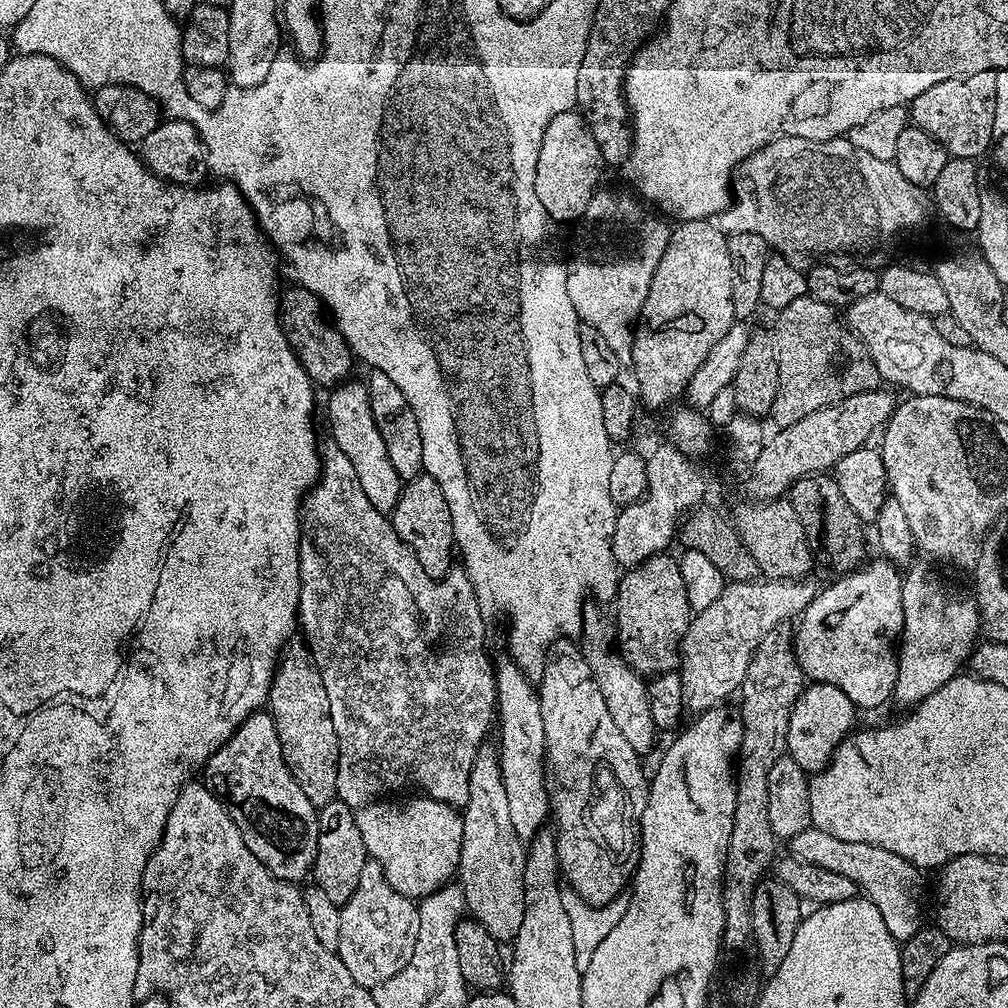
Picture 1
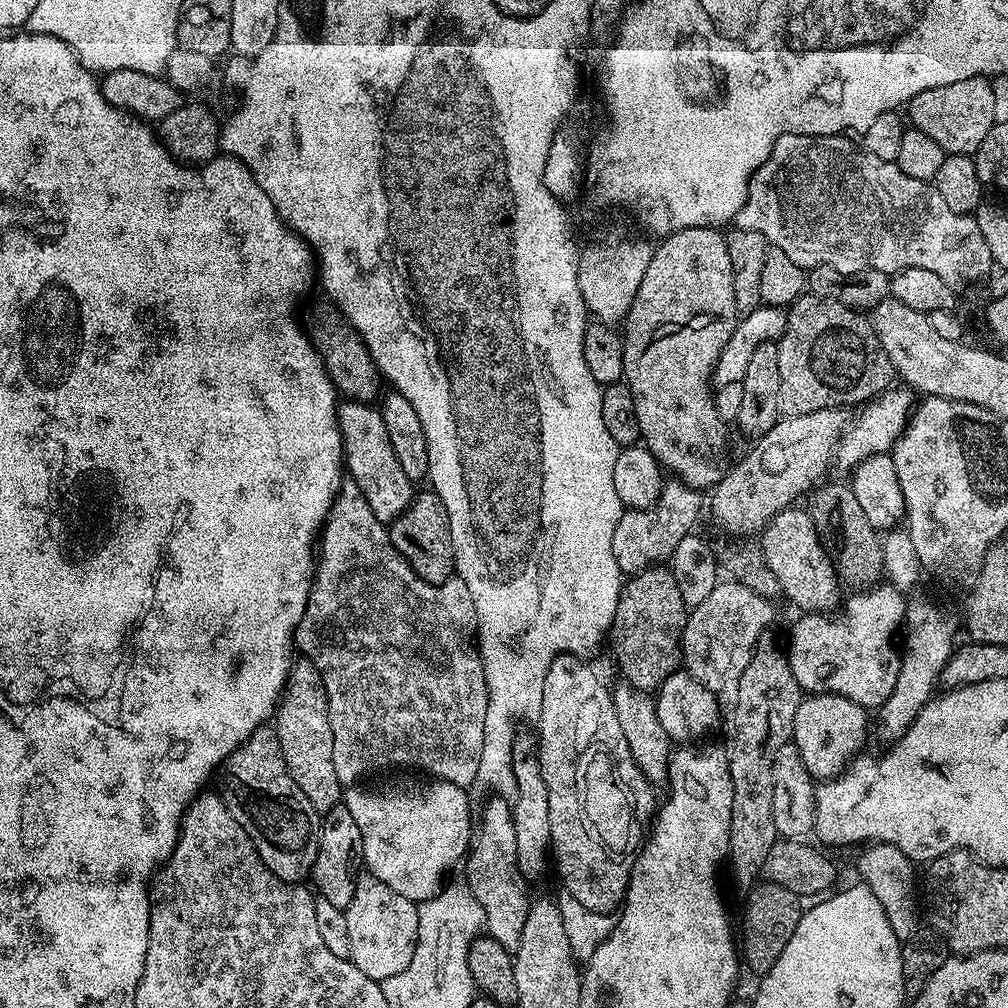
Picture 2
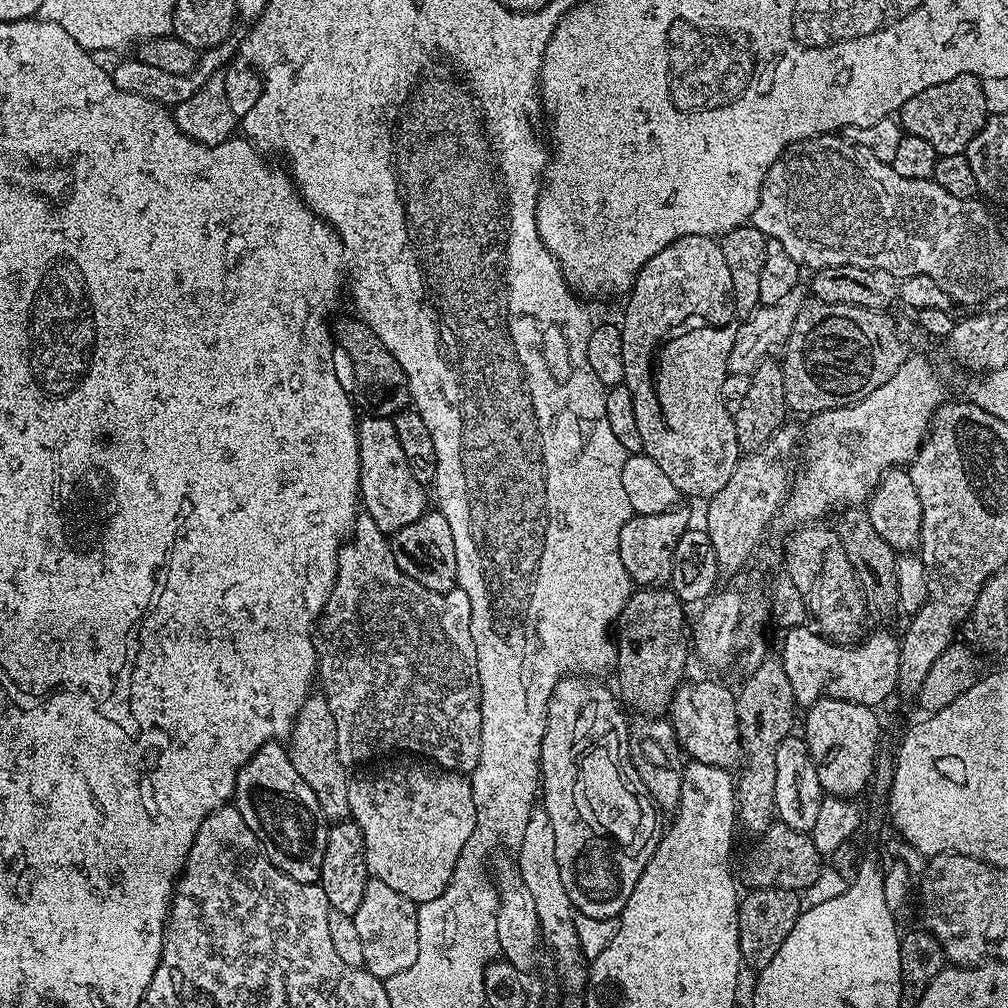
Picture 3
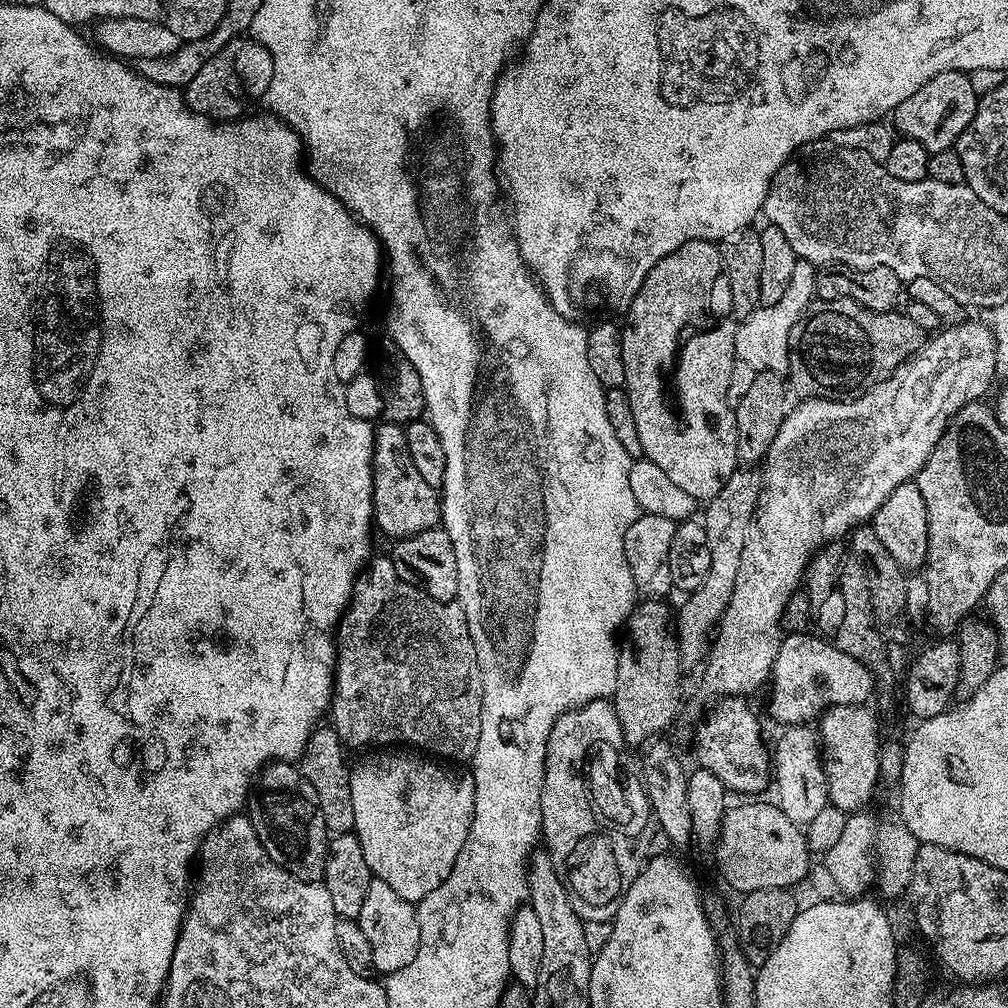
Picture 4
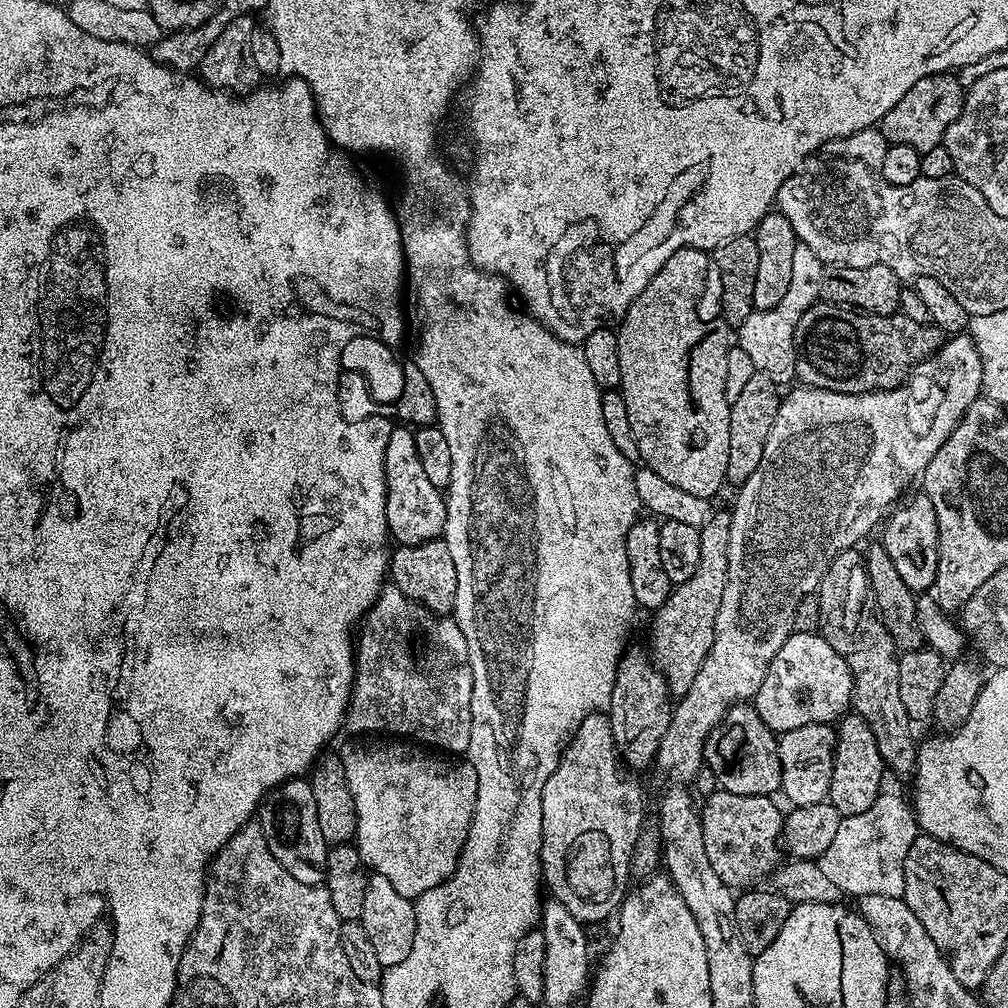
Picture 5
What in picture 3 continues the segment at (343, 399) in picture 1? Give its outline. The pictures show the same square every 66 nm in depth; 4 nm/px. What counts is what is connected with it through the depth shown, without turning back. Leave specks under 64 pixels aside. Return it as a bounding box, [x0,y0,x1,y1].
[356,414,430,534]

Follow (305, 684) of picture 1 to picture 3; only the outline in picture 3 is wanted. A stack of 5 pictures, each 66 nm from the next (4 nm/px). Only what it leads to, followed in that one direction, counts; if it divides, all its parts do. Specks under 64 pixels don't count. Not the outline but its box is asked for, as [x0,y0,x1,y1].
[286,695,350,821]

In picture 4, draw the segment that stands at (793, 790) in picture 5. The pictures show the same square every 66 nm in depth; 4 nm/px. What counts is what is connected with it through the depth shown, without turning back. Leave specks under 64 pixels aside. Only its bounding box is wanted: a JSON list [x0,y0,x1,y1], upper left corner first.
[770,724,829,826]

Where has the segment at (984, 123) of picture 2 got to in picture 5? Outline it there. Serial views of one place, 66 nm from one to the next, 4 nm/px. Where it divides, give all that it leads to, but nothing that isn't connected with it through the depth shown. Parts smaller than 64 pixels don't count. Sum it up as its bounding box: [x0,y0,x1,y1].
[878,72,965,153]

